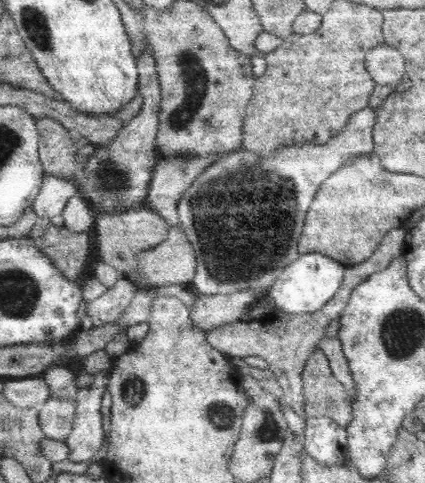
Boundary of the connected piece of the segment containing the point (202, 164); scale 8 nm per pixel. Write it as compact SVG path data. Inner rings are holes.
M216 154L207 157L161 158L156 164L148 188L148 196L146 196L148 208L167 220L170 227L181 227L178 203L184 190L218 159L219 156Z

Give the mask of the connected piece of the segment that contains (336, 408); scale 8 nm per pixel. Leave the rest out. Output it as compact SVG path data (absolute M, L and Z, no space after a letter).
M320 348L308 357L302 371L306 416L330 417L341 427L354 418L346 388L334 376L327 356Z

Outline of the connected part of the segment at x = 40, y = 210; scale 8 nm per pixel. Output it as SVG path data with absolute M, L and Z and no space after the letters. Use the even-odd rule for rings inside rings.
M45 175L32 206L33 211L42 218L62 215L67 202L77 194L79 194L77 183L69 182L68 179Z

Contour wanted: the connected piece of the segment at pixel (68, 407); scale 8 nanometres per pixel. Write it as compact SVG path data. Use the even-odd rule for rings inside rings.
M50 397L38 407L39 425L46 438L65 441L72 430L75 415L74 403L70 400Z

